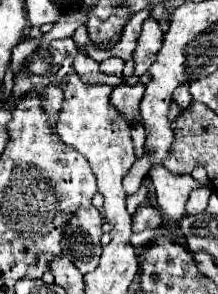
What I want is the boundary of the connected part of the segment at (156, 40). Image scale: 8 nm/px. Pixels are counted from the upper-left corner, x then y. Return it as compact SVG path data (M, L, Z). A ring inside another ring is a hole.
M154 18L144 20L142 34L140 34L138 46L136 46L138 52L144 52L144 58L138 58L138 56L142 56L142 54L134 54L136 64L144 64L144 66L136 66L136 68L134 68L134 76L142 76L142 74L154 64L154 58L156 58L158 50L162 48L162 38L164 38L164 34L162 34L158 22L154 22ZM140 60L144 60L144 62L140 62Z

